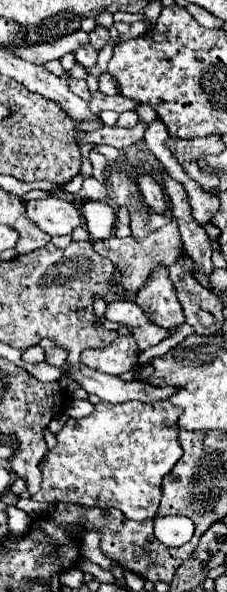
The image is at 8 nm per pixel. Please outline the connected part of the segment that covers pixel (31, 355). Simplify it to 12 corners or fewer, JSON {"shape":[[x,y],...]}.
{"shape":[[40,346],[26,348],[24,362],[44,362],[44,350]]}

